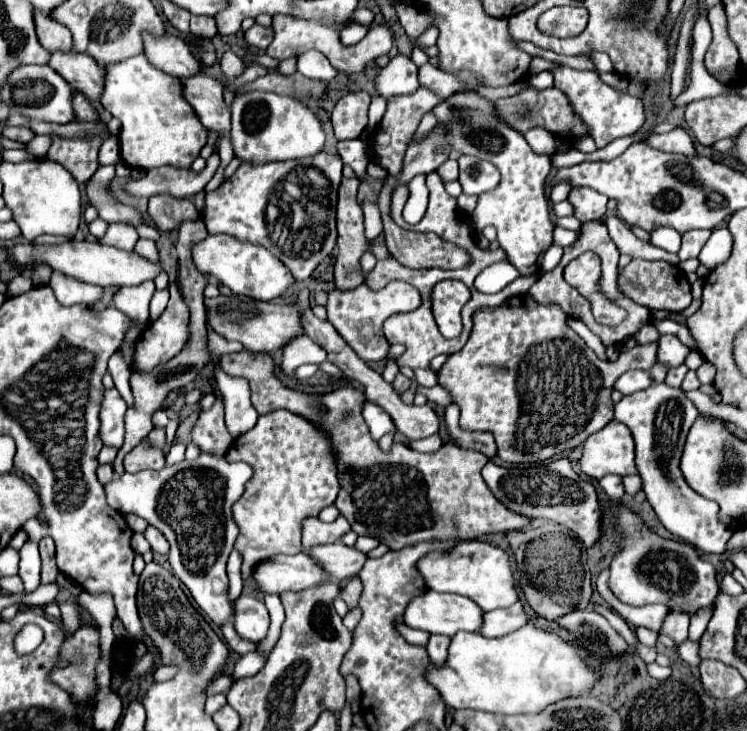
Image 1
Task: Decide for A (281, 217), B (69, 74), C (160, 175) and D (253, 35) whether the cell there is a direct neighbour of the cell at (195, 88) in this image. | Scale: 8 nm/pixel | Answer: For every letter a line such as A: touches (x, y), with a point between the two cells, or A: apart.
A: touches (217, 187)
B: apart
C: touches (215, 171)
D: apart

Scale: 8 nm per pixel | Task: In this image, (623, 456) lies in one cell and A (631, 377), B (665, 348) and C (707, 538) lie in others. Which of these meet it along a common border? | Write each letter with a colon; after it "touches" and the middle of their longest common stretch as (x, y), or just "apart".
A: apart
B: apart
C: touches (624, 423)

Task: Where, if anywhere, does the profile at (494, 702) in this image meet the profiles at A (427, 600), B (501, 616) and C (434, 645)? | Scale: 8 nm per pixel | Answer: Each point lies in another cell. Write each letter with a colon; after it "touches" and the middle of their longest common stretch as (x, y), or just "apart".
A: touches (466, 631)
B: touches (503, 635)
C: touches (446, 658)

